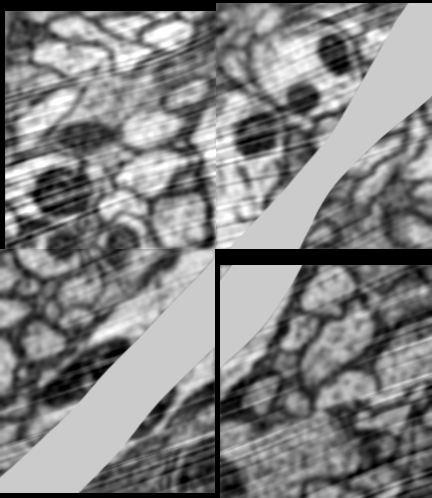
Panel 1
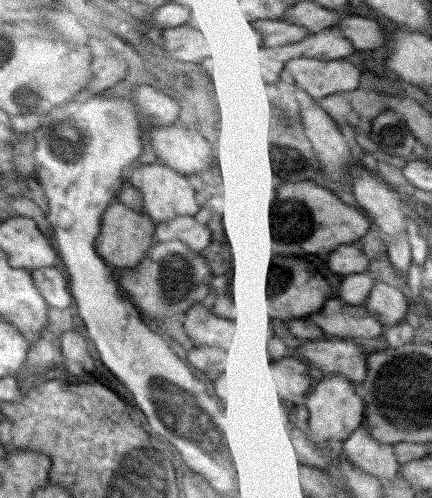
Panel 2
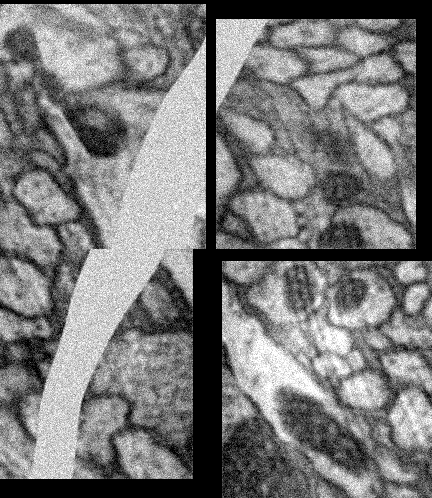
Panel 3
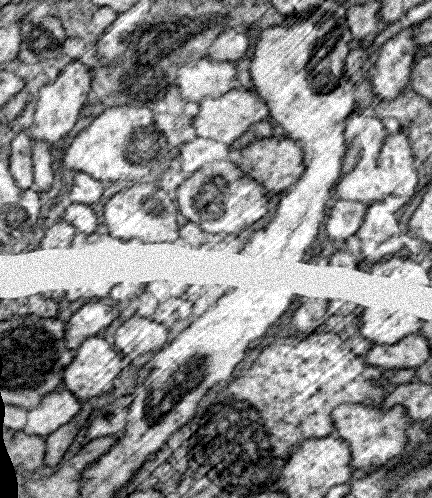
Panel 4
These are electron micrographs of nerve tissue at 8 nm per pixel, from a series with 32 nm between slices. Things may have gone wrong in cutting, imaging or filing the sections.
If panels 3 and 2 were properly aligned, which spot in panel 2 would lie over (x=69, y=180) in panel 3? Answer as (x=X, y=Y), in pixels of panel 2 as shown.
(x=50, y=228)

